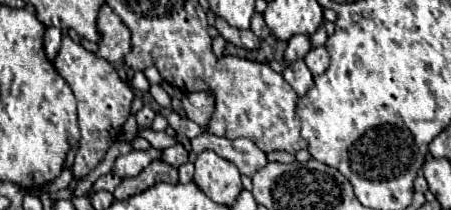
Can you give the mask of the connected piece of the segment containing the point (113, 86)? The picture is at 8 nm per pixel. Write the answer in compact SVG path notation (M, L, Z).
M63 37L63 45L61 45L57 57L53 59L53 65L55 65L57 73L69 83L69 87L75 95L75 101L77 101L81 141L79 141L79 151L77 151L75 163L73 163L73 175L85 177L89 171L93 171L101 163L103 155L113 145L113 141L117 141L121 127L131 111L131 103L133 103L135 95L129 89L129 85L125 81L121 81L121 77L111 67L109 61L83 49L79 43L71 41L71 37Z

